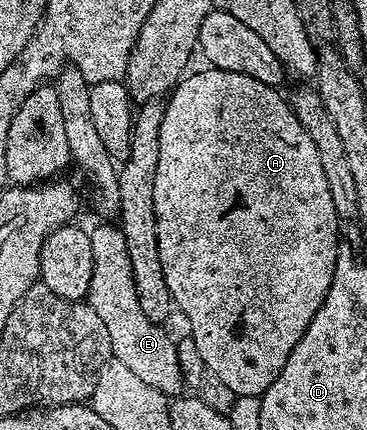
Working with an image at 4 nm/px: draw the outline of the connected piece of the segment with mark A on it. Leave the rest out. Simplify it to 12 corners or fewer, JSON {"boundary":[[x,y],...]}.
{"boundary":[[208,67],[158,127],[160,261],[206,365],[279,380],[331,293],[328,157]]}

